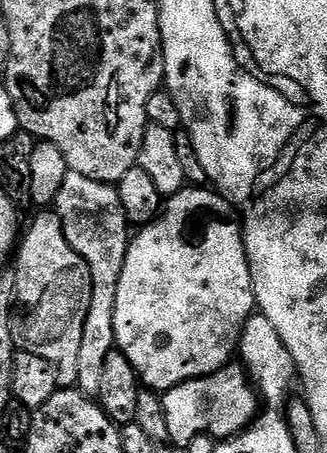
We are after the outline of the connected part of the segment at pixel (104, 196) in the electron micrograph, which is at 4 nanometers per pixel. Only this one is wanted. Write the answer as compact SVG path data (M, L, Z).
M74 170L69 171L67 180L63 180L63 188L55 203L55 213L61 221L63 232L87 260L87 268L91 272L91 308L87 308L87 324L83 324L83 344L79 348L79 372L76 385L86 396L96 395L103 364L107 356L115 349L115 312L117 311L117 285L123 272L125 257L131 241L131 223L125 218L121 197L116 185L91 180Z

